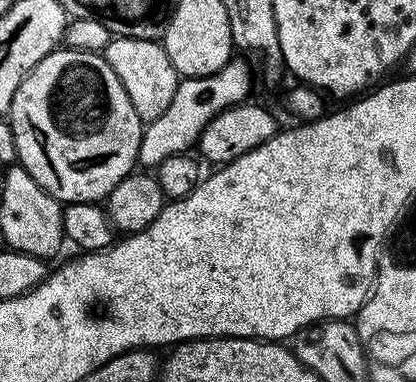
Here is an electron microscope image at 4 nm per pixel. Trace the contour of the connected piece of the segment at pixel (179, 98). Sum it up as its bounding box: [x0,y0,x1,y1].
[139,59,251,167]

